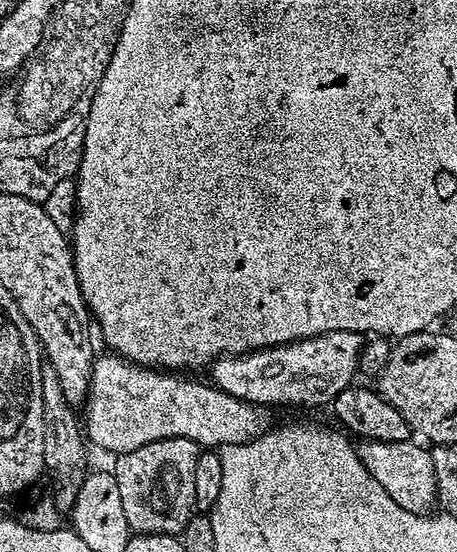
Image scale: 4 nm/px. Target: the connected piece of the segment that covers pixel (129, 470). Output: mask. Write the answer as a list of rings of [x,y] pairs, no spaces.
[[[163,438],[131,453],[116,456],[113,473],[117,477],[125,519],[134,534],[179,535],[188,525],[195,507],[194,470],[199,444],[188,438]]]

